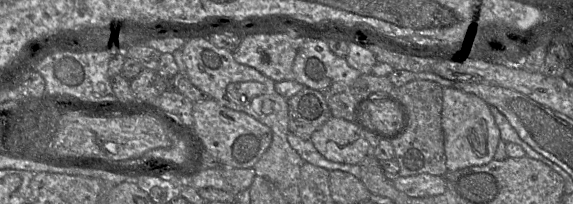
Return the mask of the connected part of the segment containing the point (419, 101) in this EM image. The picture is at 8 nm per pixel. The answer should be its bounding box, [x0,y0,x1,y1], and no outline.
[392,79,447,176]

